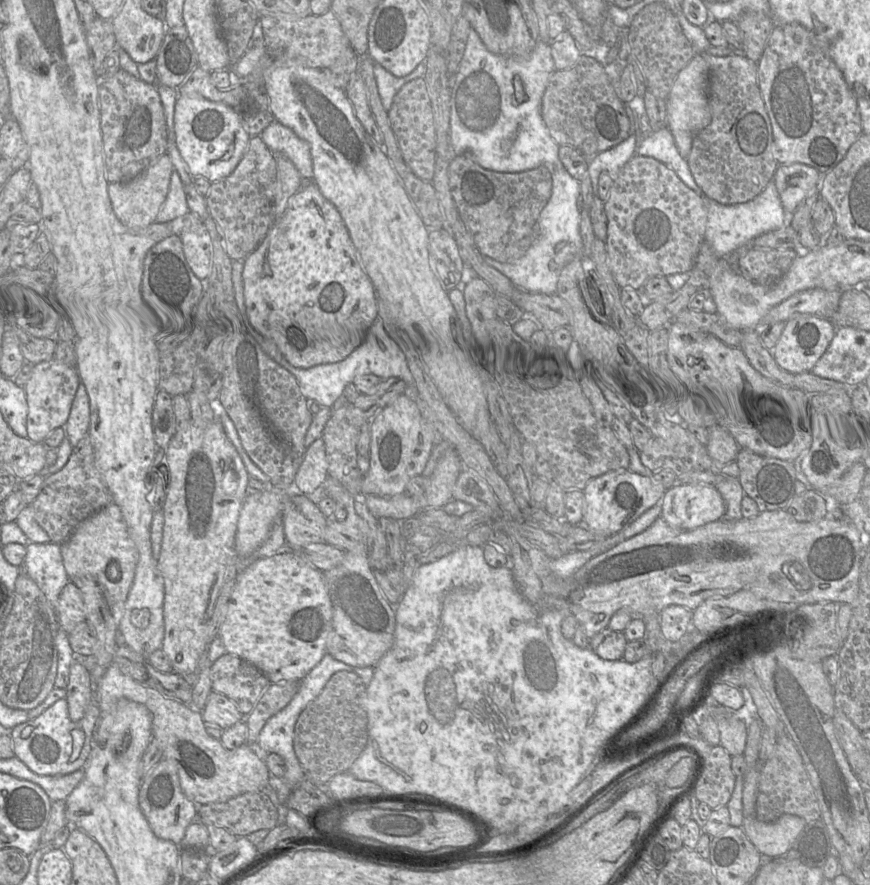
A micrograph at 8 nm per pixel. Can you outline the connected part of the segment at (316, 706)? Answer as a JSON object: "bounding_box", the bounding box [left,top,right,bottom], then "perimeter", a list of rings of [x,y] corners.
{"bounding_box":[293,671,368,788],"perimeter":[[[338,671],[331,676],[321,694],[301,712],[294,728],[293,747],[306,779],[319,788],[335,775],[348,772],[368,742],[368,716],[361,678]]]}

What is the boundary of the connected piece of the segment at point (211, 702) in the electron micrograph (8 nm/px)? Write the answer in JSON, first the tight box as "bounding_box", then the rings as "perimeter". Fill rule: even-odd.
{"bounding_box":[202,691,245,730],"perimeter":[[[215,691],[209,694],[202,717],[204,722],[217,724],[224,730],[245,719],[232,700]]]}

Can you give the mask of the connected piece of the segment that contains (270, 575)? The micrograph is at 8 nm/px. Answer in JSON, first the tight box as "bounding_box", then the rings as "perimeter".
{"bounding_box":[218,546,331,681],"perimeter":[[[286,546],[274,555],[253,562],[235,580],[227,613],[218,636],[229,654],[234,654],[257,667],[270,681],[301,681],[322,659],[331,624],[331,601],[323,572],[310,566]]]}

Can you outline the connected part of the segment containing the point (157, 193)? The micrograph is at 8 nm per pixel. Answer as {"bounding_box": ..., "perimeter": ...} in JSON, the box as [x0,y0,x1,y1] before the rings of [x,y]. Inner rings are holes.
{"bounding_box":[108,154,174,230],"perimeter":[[[168,154],[161,155],[138,176],[128,182],[108,183],[108,196],[118,220],[133,230],[146,228],[156,222],[157,214],[169,191],[174,166]]]}

